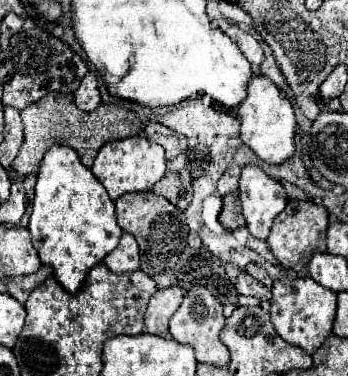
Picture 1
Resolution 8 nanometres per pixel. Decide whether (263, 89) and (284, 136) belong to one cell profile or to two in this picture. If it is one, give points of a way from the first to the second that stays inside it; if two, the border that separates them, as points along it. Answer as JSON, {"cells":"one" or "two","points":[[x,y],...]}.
{"cells":"one","points":[[262,119]]}

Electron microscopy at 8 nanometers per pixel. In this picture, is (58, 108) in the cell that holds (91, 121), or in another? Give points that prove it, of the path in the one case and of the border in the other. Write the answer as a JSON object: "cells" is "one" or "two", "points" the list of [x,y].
{"cells":"one","points":[[74,118]]}

